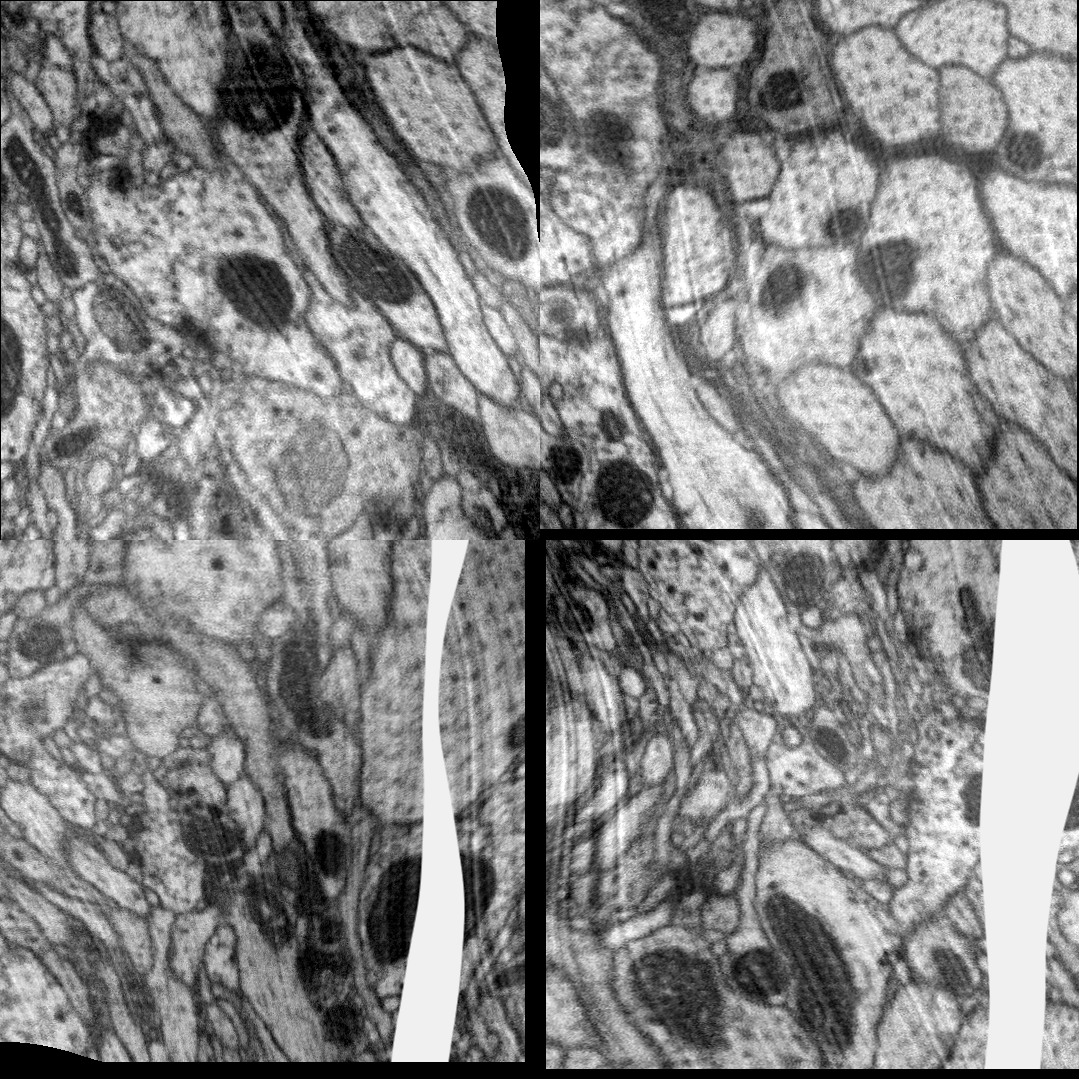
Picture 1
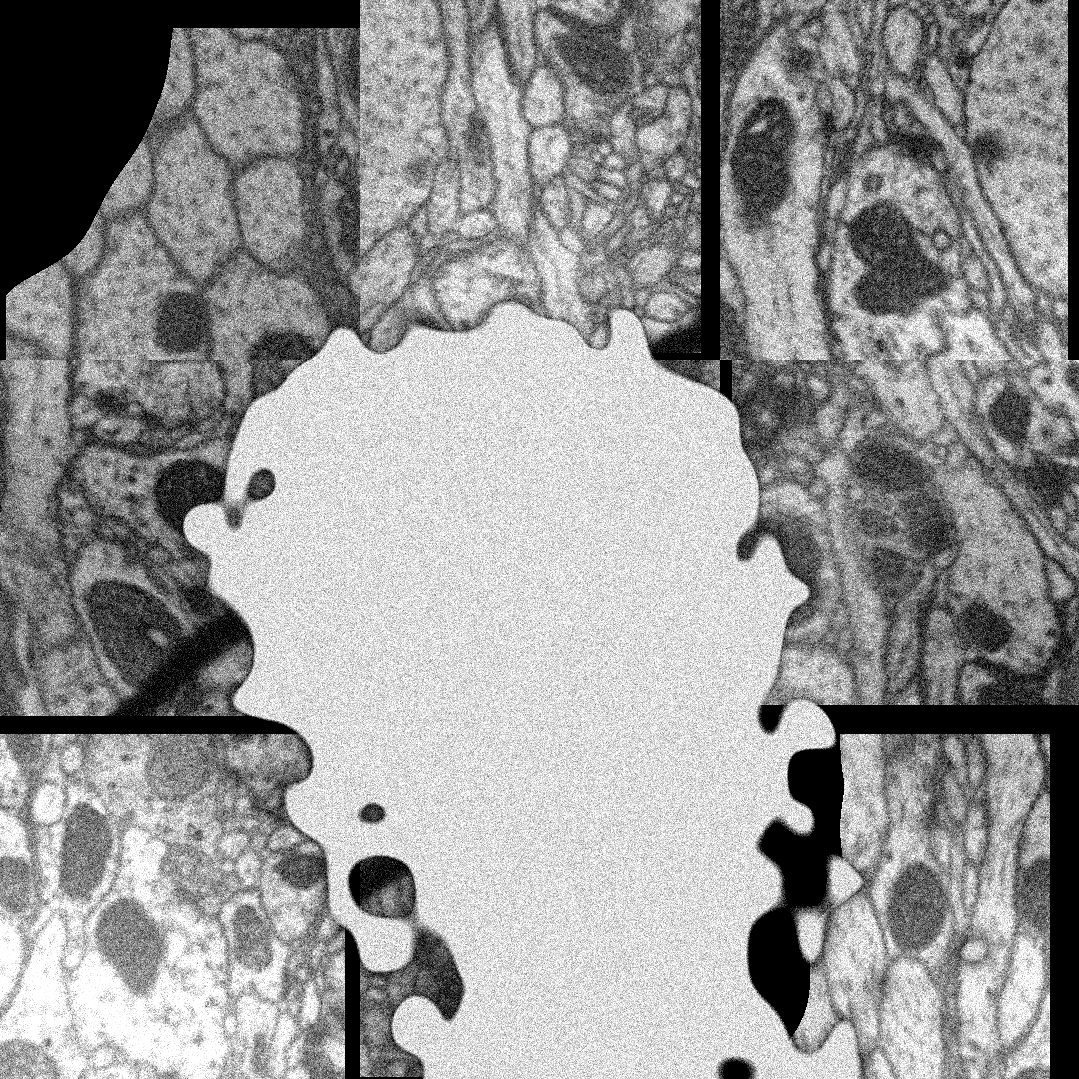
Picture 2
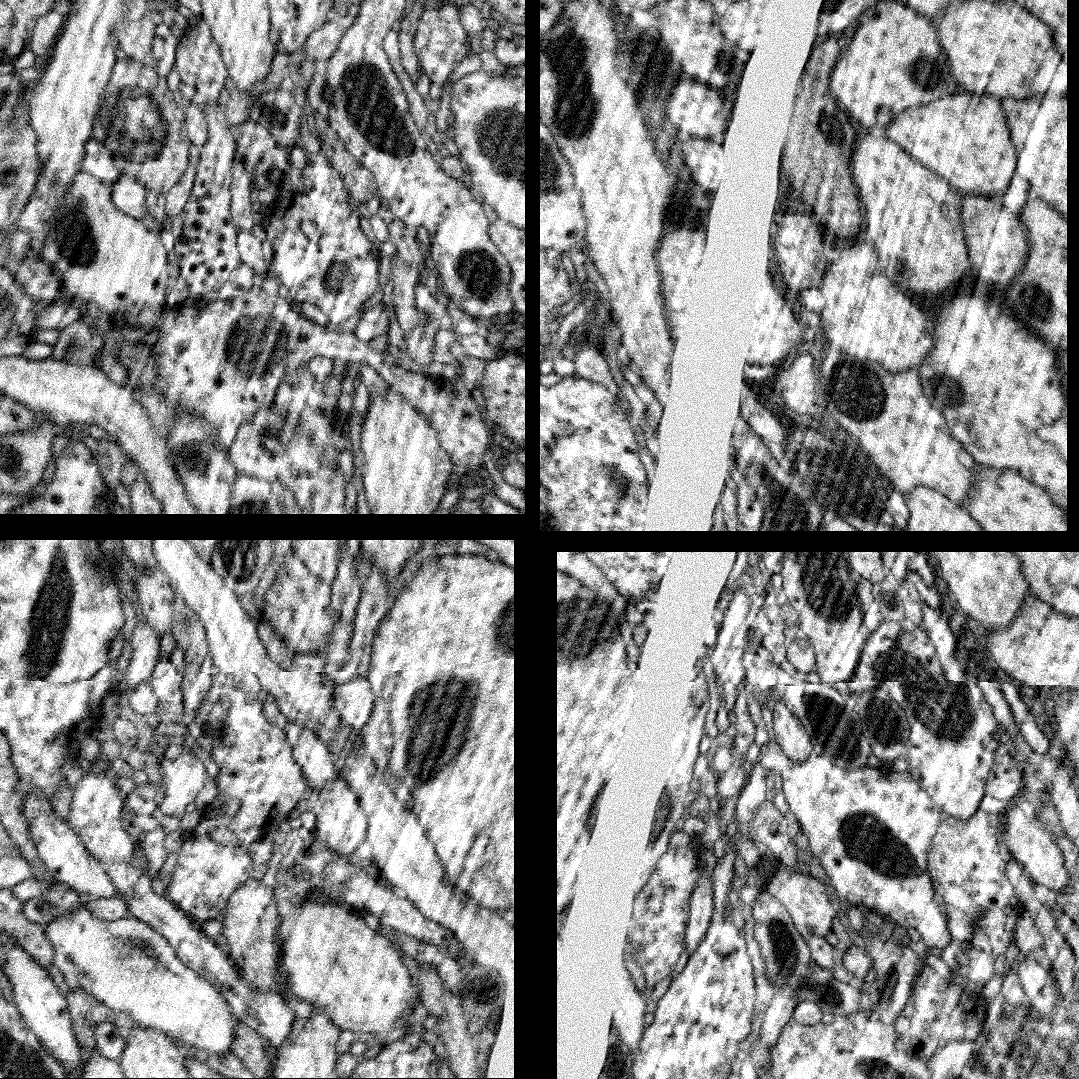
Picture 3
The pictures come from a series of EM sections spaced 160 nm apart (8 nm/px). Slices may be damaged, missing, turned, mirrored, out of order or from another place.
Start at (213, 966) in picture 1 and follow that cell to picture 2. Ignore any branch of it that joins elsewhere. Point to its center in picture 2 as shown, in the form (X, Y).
(1061, 589)

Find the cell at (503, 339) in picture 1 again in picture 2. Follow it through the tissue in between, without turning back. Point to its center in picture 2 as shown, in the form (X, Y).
(975, 824)

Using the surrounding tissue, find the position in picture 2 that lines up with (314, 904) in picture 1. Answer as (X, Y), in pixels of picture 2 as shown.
(912, 597)

